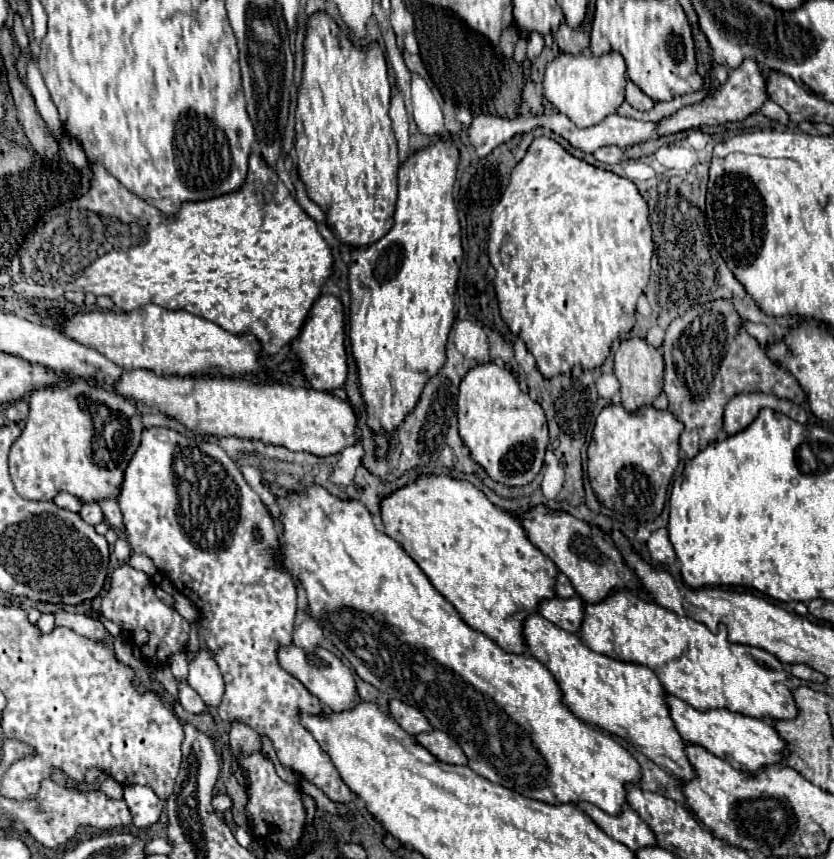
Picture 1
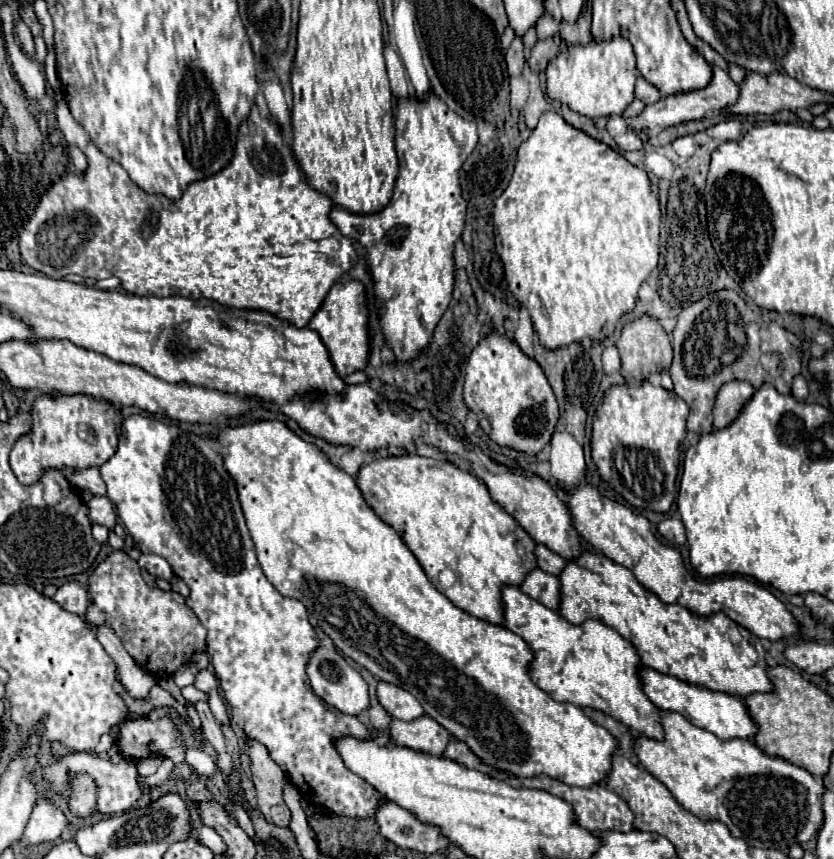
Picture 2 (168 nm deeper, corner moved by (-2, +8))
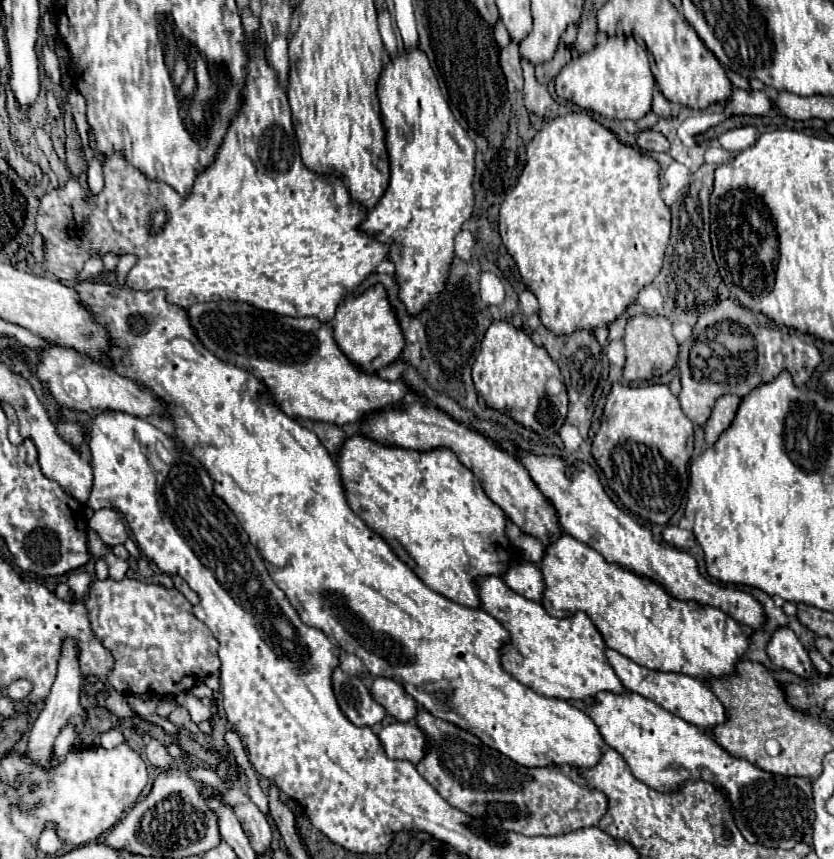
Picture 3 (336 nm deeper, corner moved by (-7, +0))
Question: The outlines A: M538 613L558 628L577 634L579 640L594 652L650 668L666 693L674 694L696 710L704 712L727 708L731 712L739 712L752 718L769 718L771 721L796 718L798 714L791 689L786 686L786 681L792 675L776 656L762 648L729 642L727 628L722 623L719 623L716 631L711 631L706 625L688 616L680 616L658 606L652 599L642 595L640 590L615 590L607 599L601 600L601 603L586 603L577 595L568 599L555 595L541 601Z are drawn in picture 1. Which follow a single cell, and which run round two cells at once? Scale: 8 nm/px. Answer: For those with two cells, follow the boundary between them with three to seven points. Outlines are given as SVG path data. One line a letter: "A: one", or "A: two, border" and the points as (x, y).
A: two, border (584, 602), (584, 614), (577, 633)

